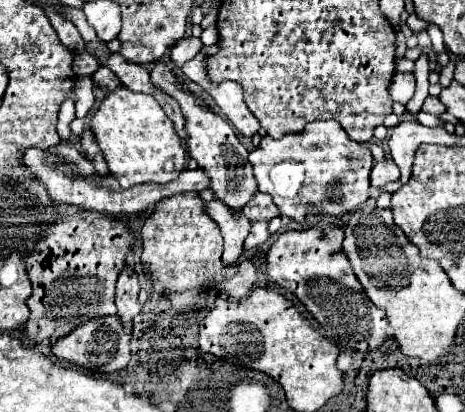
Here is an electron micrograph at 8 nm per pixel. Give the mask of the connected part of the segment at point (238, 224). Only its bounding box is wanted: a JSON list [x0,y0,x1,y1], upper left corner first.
[204,200,250,266]

